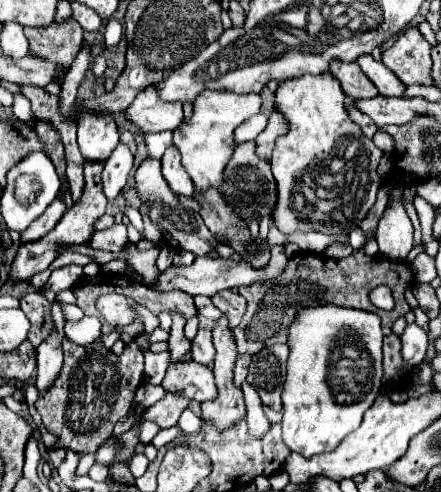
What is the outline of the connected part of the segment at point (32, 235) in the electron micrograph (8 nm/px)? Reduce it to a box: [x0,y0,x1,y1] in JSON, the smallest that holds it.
[21,198,67,242]

